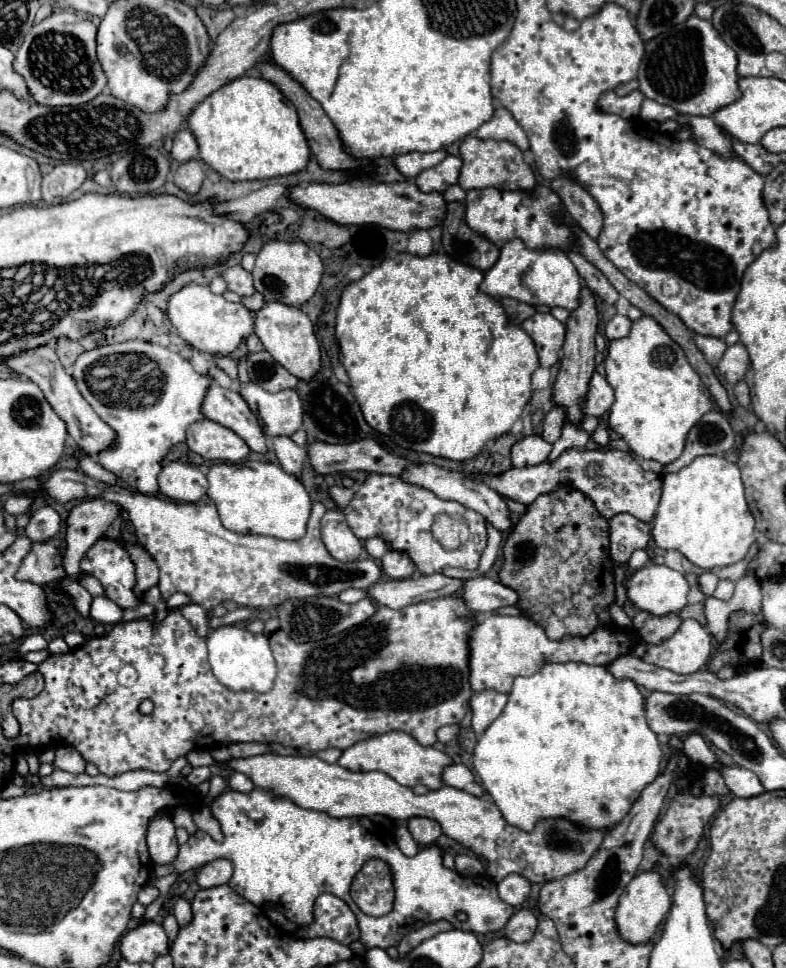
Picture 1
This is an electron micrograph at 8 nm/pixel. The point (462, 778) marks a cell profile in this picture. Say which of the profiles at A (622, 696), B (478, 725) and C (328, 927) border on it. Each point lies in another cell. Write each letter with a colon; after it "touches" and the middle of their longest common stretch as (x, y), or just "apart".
A: touches (478, 780)
B: apart
C: apart

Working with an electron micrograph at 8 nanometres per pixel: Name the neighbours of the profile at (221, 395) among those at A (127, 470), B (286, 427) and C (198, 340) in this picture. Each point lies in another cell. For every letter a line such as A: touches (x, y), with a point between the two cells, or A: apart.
A: touches (203, 399)
B: touches (254, 412)
C: apart

